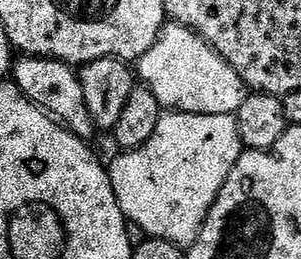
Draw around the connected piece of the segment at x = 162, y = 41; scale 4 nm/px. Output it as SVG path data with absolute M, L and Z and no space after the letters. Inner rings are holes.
M164 25L155 37L154 44L143 54L138 55L138 79L150 87L164 107L194 108L196 111L209 114L235 114L245 97L245 87L238 72L200 34L196 34L190 25L174 25Z

